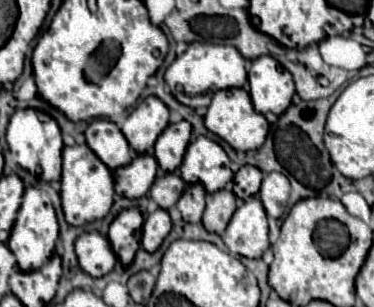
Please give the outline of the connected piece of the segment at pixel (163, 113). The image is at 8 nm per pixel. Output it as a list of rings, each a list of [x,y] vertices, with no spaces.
[[[147,96],[123,122],[121,132],[125,134],[131,148],[145,154],[157,140],[157,136],[169,124],[169,110],[157,96]]]

